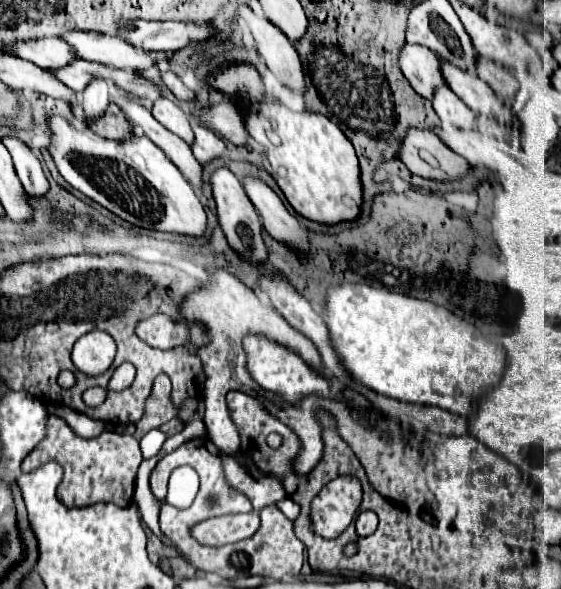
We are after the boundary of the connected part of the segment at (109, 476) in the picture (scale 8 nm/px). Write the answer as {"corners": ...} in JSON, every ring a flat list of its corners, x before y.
{"corners":[[50,415,48,435,44,443,24,458,21,470,28,473,48,461,56,461,64,467,64,479,58,487,58,499,66,507,88,507,94,503,114,503,118,507,128,507,132,503,134,479,142,461,142,453,138,441,130,435,104,431,98,437,84,439,76,435,62,417]]}

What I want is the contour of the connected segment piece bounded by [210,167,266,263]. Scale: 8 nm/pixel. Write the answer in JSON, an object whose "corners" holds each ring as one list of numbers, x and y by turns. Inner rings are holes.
{"corners":[[216,167,210,173,210,185,212,185,212,195,218,207,218,219,220,219,220,227,224,231,224,235,228,237,230,247,234,247,242,257,260,263,266,259,266,247,260,239,262,233,262,223,258,219,258,213,254,211,254,205,250,203,248,195,242,189,242,183,238,181,238,177,228,169,228,167]]}

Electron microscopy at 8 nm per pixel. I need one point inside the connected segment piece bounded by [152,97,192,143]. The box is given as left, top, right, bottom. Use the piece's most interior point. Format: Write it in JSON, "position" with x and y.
{"position":[171,116]}

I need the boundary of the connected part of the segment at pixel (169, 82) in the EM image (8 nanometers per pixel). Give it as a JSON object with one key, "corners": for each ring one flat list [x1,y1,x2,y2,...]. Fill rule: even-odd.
{"corners":[[164,71,164,73,160,73,160,77,162,77,162,83,178,97,178,99,182,99,182,101,190,101,192,97,194,97,194,93,172,73,172,71]]}

